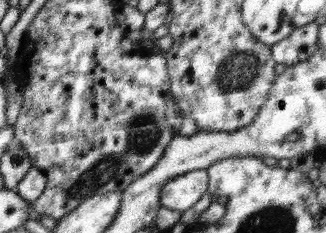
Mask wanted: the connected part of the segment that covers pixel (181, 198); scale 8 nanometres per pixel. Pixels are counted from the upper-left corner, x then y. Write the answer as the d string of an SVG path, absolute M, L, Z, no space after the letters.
M207 169L189 171L176 176L162 188L162 206L169 210L184 212L199 202L201 196L209 190L209 180Z

